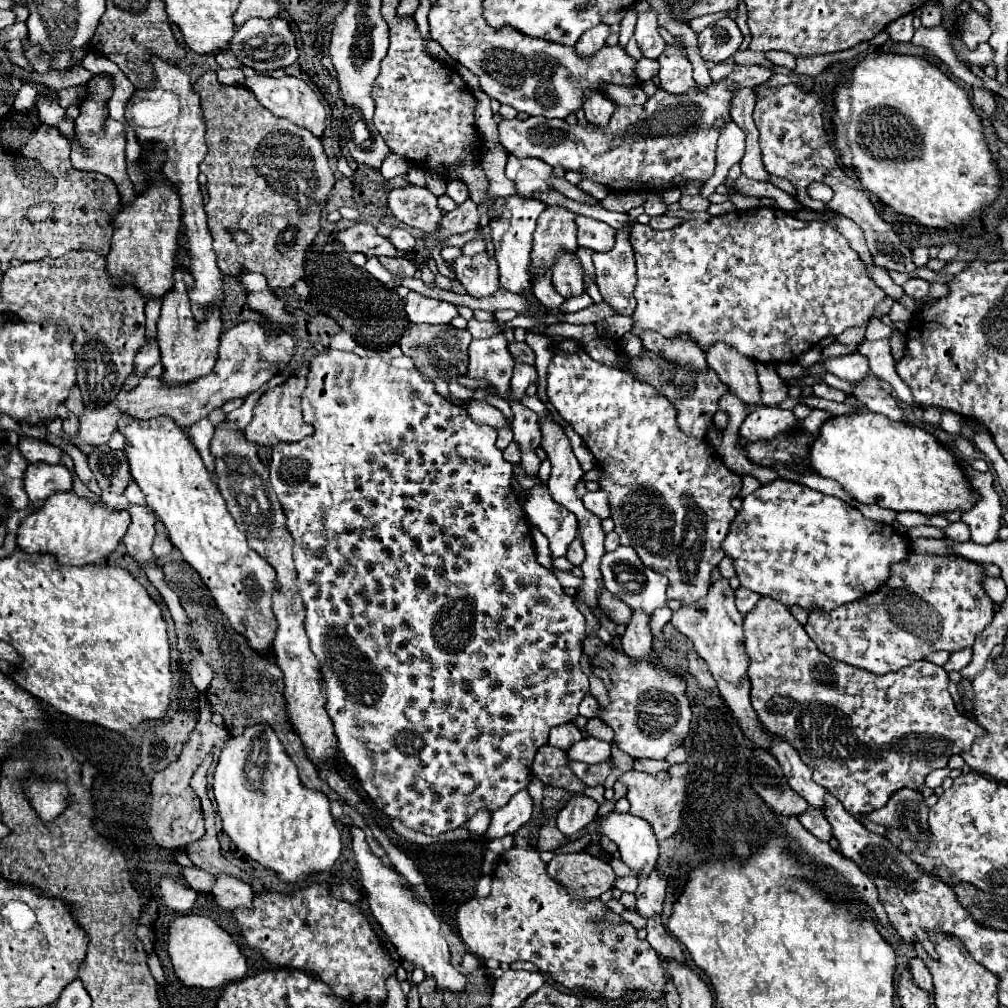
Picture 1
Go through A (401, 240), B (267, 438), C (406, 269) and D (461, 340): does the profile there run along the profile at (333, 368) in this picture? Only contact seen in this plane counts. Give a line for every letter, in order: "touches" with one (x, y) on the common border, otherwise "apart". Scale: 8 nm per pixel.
A: apart
B: touches (302, 418)
C: apart
D: touches (424, 376)

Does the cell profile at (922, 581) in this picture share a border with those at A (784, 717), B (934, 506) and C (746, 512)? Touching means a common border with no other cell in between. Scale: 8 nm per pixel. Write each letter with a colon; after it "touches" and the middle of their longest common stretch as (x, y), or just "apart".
A: touches (849, 663)
B: apart
C: touches (863, 595)

